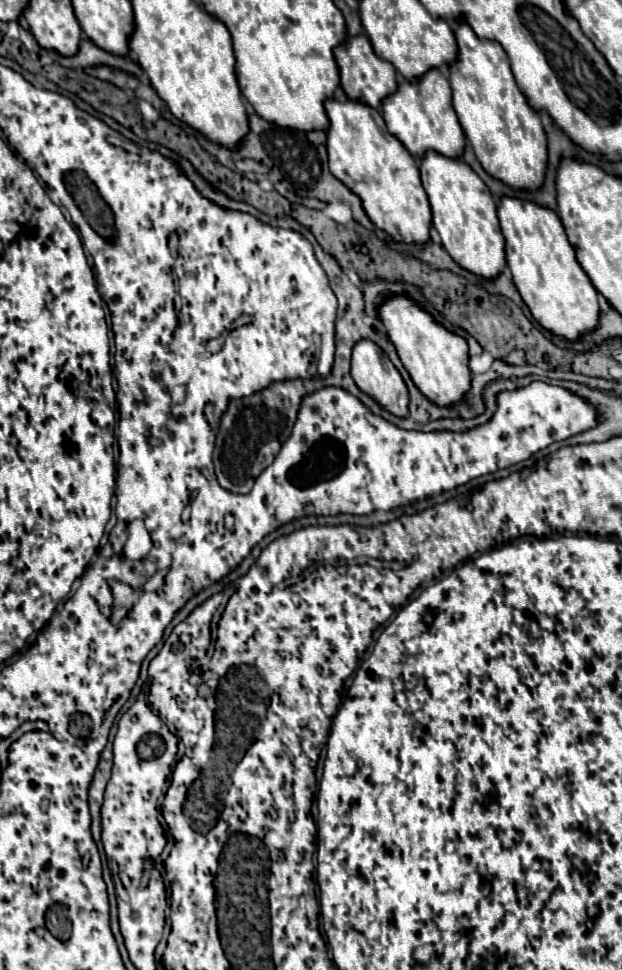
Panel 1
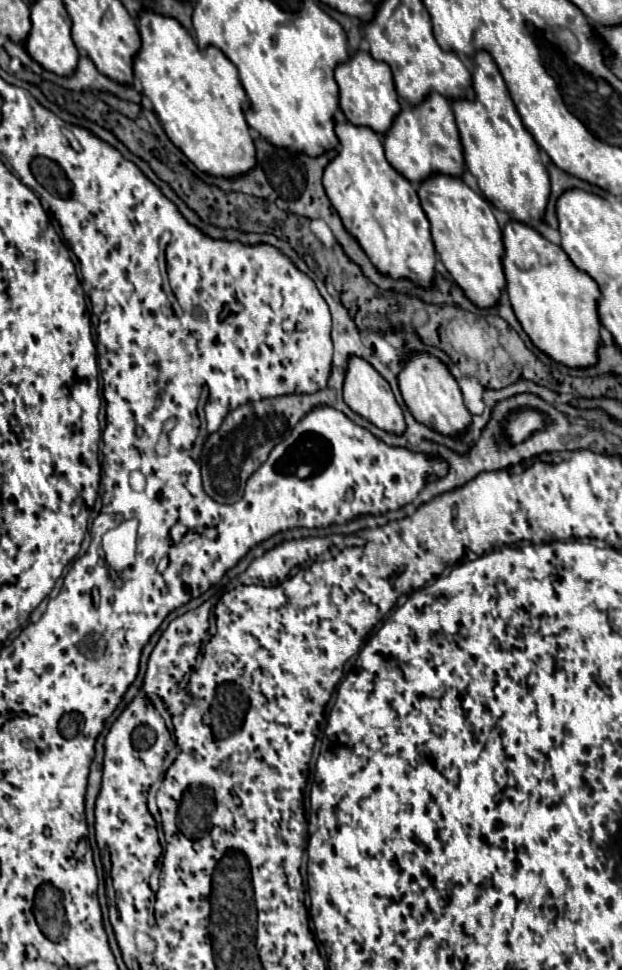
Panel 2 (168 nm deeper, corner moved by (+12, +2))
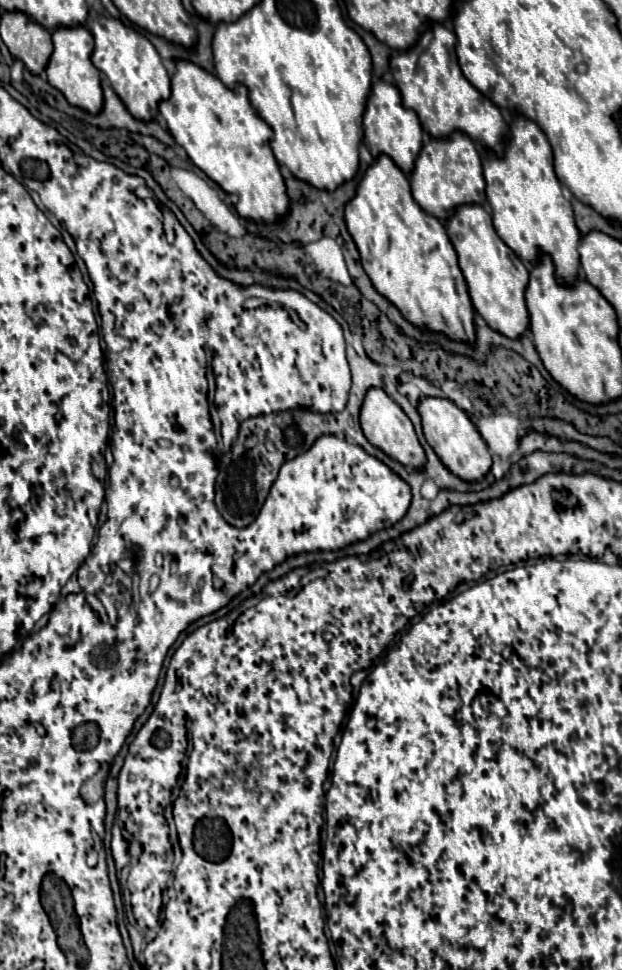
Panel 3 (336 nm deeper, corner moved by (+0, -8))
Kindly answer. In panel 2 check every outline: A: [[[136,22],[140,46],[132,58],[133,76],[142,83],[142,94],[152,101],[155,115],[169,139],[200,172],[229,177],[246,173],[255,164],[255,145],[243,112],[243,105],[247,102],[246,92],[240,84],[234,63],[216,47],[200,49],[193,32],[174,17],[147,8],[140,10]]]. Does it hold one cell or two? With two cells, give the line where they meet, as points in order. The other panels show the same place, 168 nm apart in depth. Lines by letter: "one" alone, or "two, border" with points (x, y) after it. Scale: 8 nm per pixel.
A: one

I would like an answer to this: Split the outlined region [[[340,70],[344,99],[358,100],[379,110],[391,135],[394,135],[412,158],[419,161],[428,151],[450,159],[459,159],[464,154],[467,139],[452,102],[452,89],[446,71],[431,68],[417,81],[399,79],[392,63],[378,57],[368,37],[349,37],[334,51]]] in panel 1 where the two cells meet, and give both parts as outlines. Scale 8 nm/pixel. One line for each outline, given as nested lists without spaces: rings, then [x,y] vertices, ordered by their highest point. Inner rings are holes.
[[[365,34],[347,38],[347,41],[334,51],[334,54],[340,70],[340,91],[344,89],[346,93],[343,96],[344,99],[358,100],[360,103],[379,110],[380,101],[398,88],[399,77],[396,68],[389,61],[376,55]]]
[[[431,68],[417,81],[399,79],[398,88],[380,101],[379,113],[391,135],[394,135],[412,158],[419,161],[428,151],[450,159],[464,154],[467,139],[452,102],[452,89],[446,71]]]

